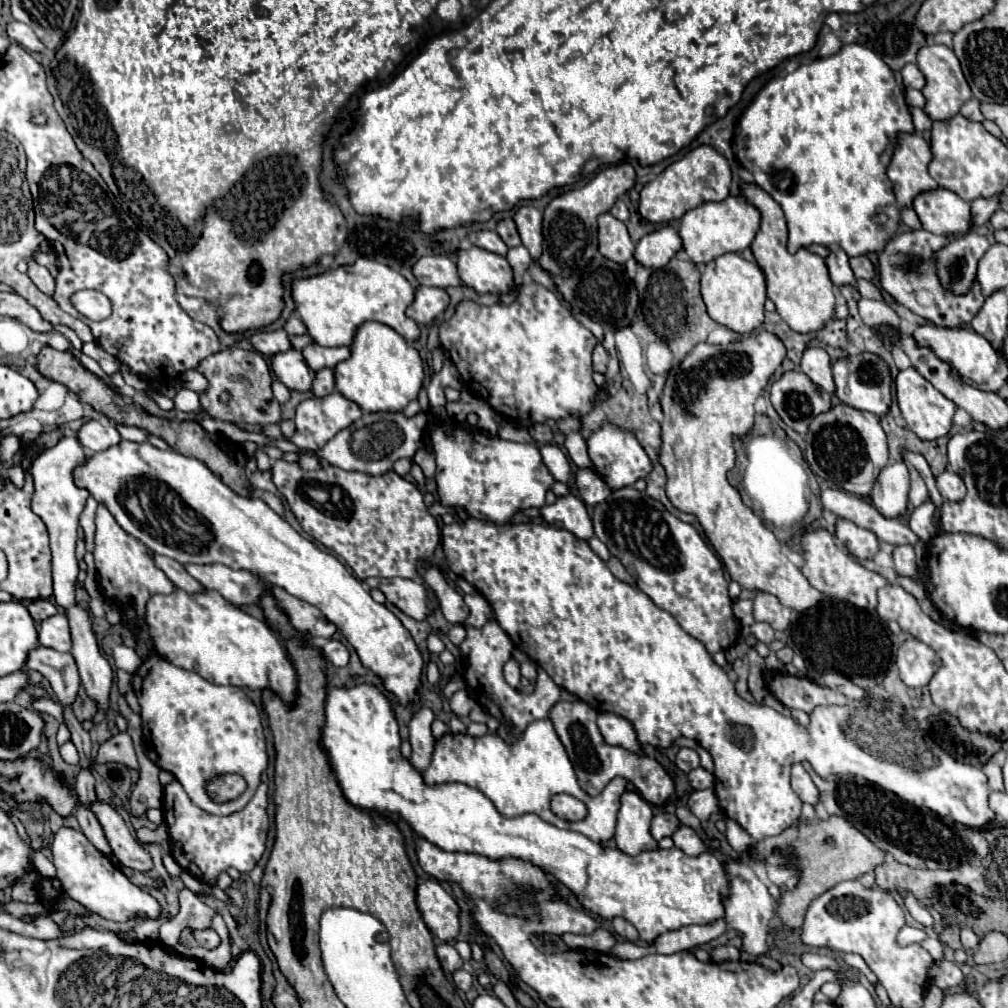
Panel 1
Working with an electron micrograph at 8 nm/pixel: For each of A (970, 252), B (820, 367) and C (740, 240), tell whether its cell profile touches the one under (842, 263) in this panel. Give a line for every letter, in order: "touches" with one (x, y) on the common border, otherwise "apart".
A: apart
B: apart
C: apart

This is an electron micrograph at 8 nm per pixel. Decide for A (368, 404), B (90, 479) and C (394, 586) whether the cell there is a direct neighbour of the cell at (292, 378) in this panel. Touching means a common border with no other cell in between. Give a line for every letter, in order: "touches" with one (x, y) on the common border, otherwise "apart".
A: apart
B: apart
C: apart

